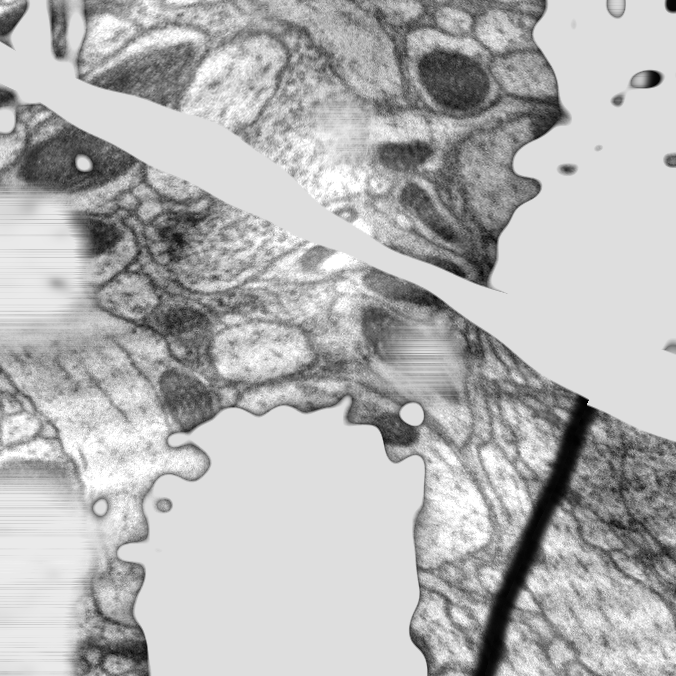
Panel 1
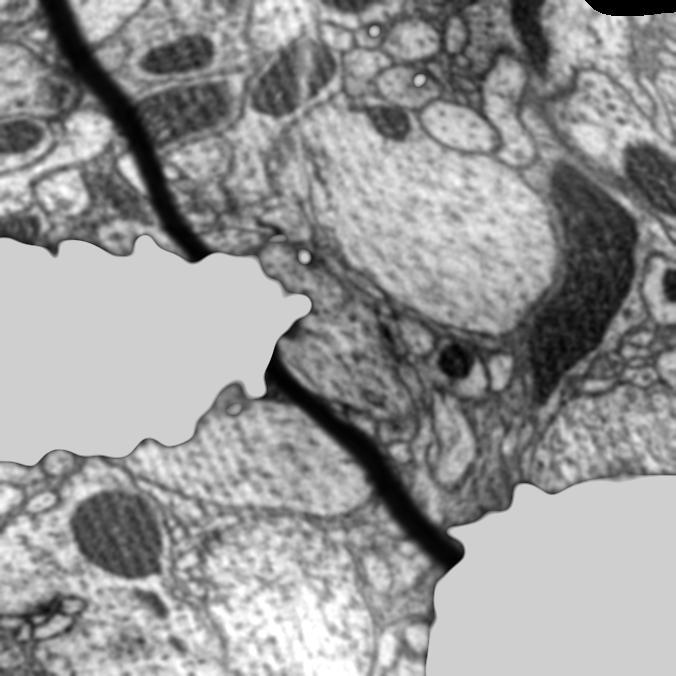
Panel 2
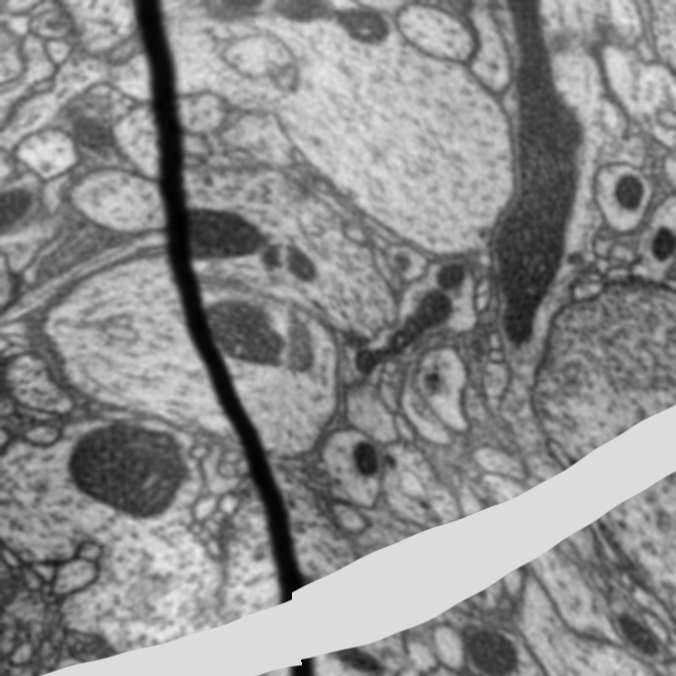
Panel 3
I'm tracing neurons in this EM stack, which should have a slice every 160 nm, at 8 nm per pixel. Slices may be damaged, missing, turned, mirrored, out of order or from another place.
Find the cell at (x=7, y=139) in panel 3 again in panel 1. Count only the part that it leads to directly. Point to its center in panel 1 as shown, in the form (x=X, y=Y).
(x=95, y=37)

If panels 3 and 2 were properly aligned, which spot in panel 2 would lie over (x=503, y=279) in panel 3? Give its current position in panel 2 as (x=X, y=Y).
(x=513, y=358)

